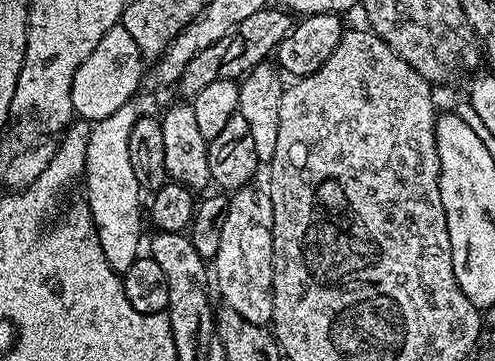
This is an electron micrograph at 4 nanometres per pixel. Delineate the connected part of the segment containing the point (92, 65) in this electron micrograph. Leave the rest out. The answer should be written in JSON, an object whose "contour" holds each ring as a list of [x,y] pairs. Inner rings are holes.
{"contour":[[[123,23],[115,24],[110,30],[106,30],[102,42],[90,50],[90,58],[78,66],[78,74],[74,74],[74,86],[72,87],[72,110],[79,119],[95,122],[100,119],[109,118],[114,110],[125,106],[126,102],[133,99],[141,91],[140,79],[146,76],[146,61],[140,55],[138,42],[130,38],[130,30],[126,30]]]}

